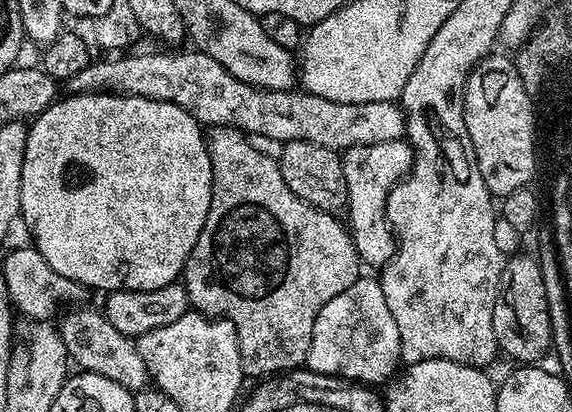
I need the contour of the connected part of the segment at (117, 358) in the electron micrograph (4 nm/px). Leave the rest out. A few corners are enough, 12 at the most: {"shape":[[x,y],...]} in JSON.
{"shape":[[71,309],[58,324],[83,371],[132,393],[152,382],[139,344],[106,314]]}

